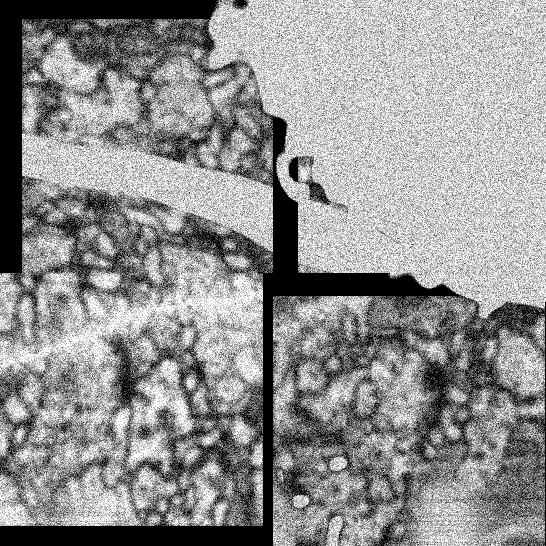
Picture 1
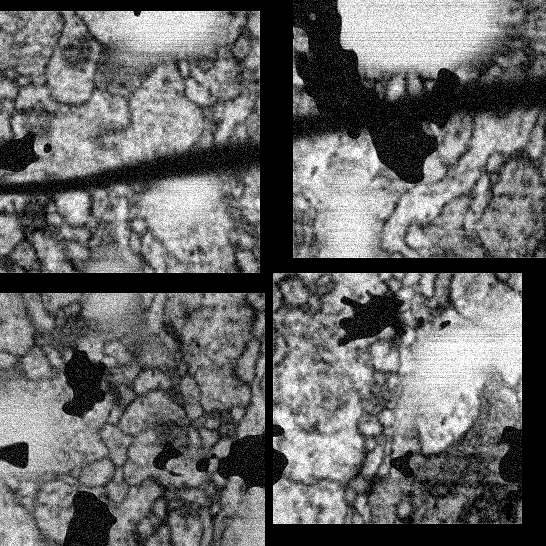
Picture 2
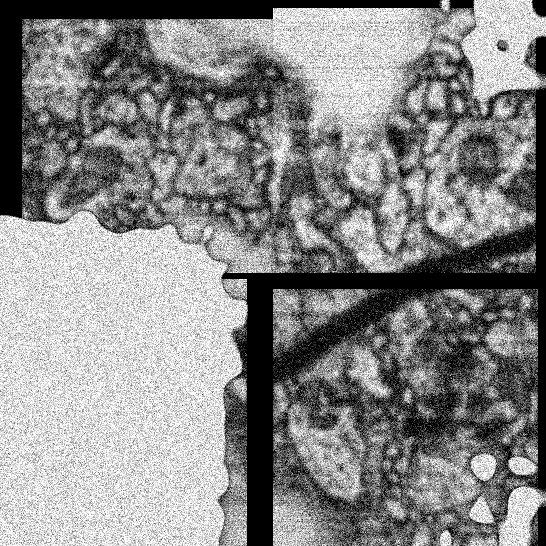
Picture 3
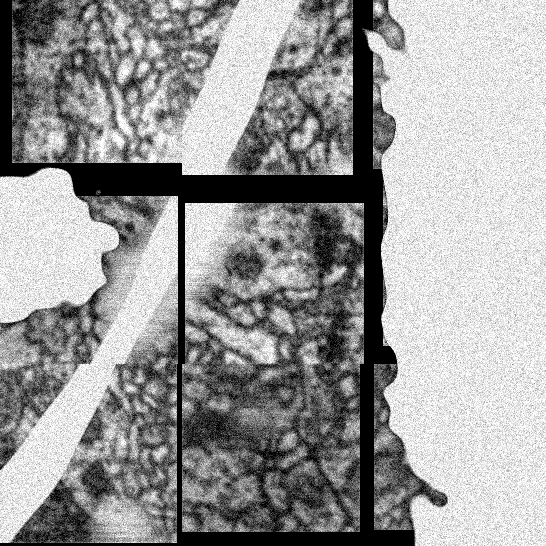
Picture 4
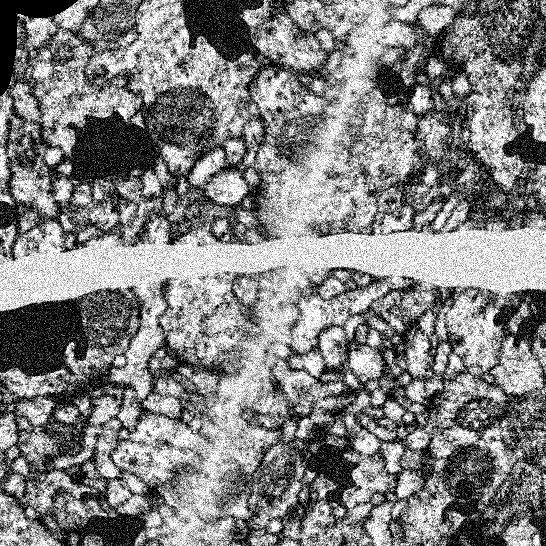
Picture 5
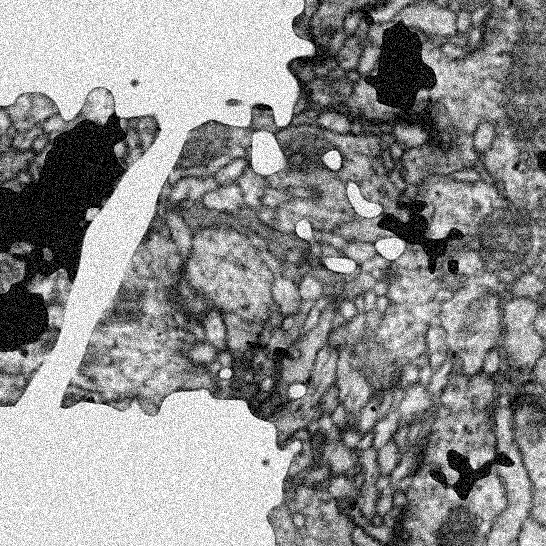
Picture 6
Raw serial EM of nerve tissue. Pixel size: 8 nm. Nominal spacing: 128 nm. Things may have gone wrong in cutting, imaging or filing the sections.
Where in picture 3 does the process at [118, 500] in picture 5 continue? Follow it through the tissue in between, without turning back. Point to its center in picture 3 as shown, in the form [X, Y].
[177, 204]

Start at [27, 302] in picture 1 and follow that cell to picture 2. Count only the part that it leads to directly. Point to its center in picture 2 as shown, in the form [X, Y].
[37, 368]

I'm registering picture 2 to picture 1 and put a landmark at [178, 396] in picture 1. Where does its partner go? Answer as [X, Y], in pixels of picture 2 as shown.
[179, 415]

